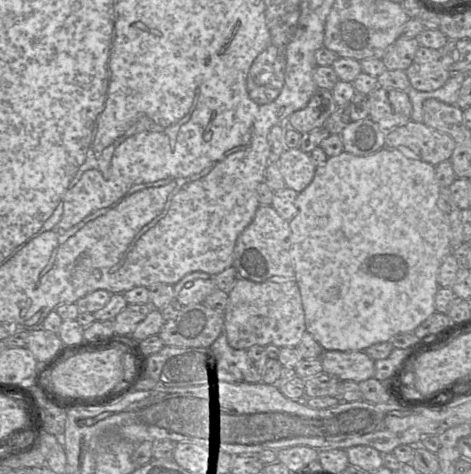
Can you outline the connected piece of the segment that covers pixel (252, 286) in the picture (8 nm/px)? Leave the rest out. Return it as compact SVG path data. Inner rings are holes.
M237 278L228 291L224 310L224 331L229 346L248 349L254 345L270 344L297 347L306 332L305 315L299 287L294 279L268 280L262 283Z

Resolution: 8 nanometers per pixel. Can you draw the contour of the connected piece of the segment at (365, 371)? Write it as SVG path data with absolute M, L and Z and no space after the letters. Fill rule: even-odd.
M324 351L320 360L323 371L341 381L361 383L375 374L375 360L365 351Z

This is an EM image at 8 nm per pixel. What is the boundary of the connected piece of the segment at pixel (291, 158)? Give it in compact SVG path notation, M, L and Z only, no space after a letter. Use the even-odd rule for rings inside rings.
M298 148L286 149L281 154L277 165L284 179L285 187L297 193L310 184L316 171L310 154Z

